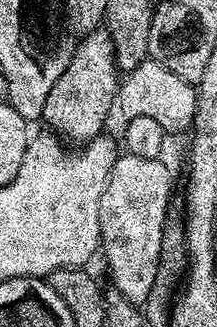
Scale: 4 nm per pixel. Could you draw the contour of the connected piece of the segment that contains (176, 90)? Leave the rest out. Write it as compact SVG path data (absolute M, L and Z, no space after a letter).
M147 59L121 78L116 109L126 119L148 115L156 119L156 123L160 123L168 135L182 133L185 129L187 132L193 126L198 110L198 90L191 82L180 79L180 75L168 71L168 67L160 67L160 63Z

